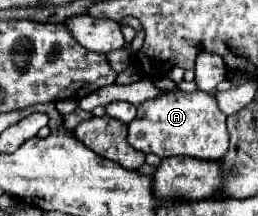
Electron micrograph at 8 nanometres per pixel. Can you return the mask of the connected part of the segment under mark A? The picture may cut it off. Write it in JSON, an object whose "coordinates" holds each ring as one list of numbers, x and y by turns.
{"coordinates":[[170,91,162,93,146,103,138,105,136,119,128,125,128,143,144,153,156,153,158,157,190,155,198,159,222,159,229,148,226,115,220,111,216,97,210,93,194,91]]}

